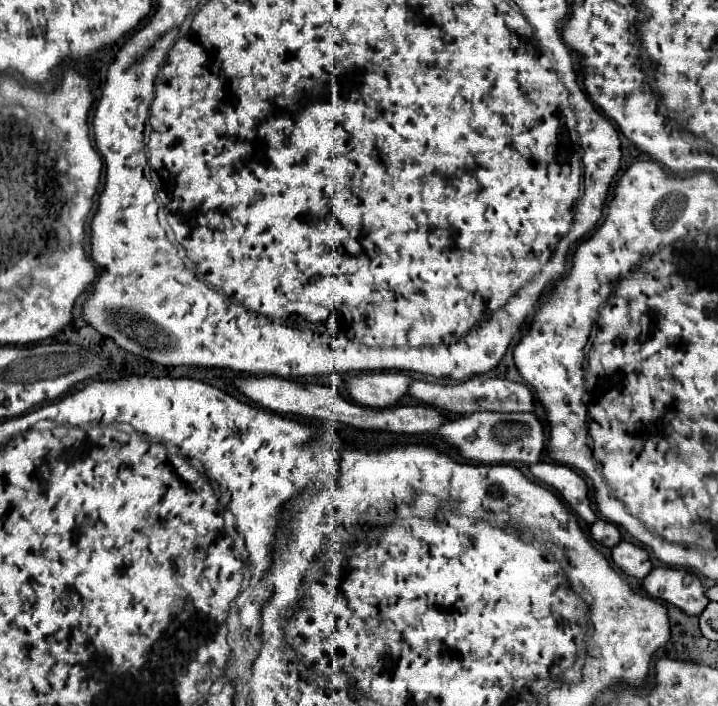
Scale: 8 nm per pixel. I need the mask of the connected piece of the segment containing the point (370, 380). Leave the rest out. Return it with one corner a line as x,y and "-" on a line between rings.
332,373
328,376
332,387
339,387
341,383
348,385
348,391
352,399
366,407
392,407
400,399
408,395
408,383
412,383
412,377
404,373
362,373
345,382
341,375

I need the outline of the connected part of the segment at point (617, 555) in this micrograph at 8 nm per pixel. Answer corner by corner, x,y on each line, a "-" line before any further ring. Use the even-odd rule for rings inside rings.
630,541
618,543
612,549
612,559
620,569
624,569
628,575
638,579
644,579
652,571
652,561
648,557
648,551
644,551
644,547

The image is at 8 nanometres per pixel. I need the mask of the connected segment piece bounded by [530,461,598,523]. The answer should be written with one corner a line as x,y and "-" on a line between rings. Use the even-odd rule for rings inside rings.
554,461
534,463
530,465
530,471
542,483
554,487
562,495
562,499
574,509
574,513
578,513
584,521
594,523
598,519
596,511
592,509
592,501
588,497
588,485
584,483
578,471
574,471
564,463
554,463

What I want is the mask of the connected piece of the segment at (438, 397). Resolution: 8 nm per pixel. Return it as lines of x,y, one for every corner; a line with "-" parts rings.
474,375
468,381
452,385
452,387
434,385
434,383
428,383
428,381
414,381
410,385
410,395
428,403
428,405
432,405
432,407
438,407
438,409
450,411
450,413
458,413
458,415
476,413
476,411
510,413
510,411
534,411
536,409
528,385
508,381
508,379
498,379
498,377
482,377
482,375

